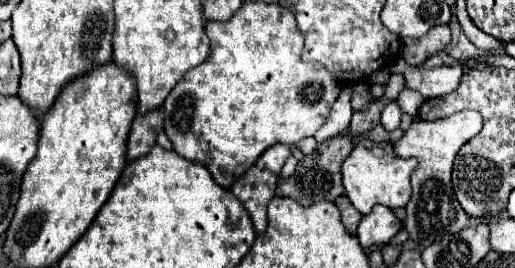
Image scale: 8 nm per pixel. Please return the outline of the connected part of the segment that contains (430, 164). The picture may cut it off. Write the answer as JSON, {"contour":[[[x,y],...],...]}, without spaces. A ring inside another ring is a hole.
{"contour":[[[458,111],[450,117],[438,121],[422,121],[414,117],[408,131],[404,131],[402,139],[394,143],[394,153],[400,157],[416,157],[418,167],[412,173],[412,199],[406,205],[406,221],[404,229],[410,233],[410,239],[418,243],[420,249],[432,245],[446,233],[456,233],[468,225],[468,215],[458,205],[454,191],[452,191],[452,163],[456,153],[464,143],[476,137],[482,131],[482,117],[478,111]]]}

